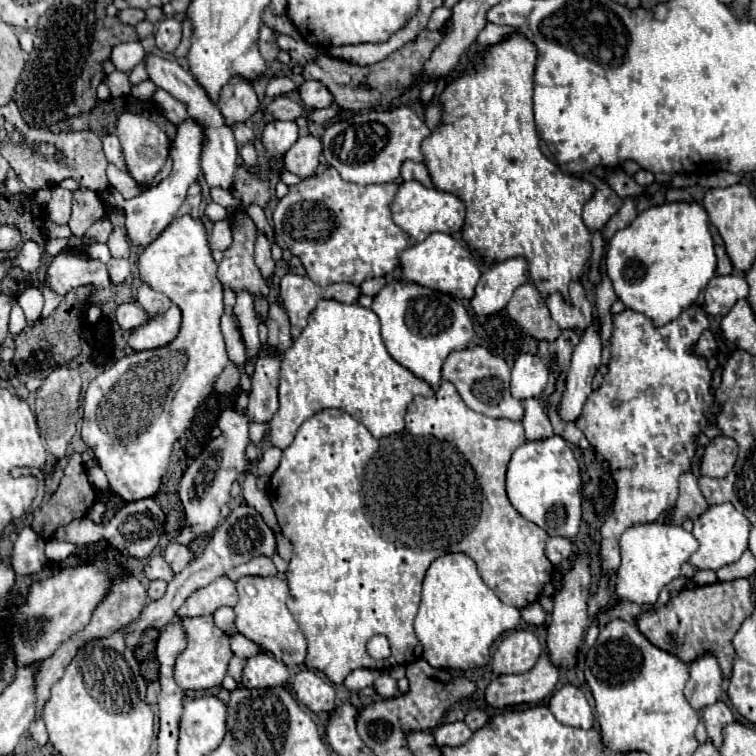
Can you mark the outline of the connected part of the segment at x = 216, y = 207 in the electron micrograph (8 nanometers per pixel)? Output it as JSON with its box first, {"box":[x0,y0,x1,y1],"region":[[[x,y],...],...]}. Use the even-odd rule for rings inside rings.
{"box":[206,202,226,222],"region":[[[208,202],[208,206],[206,206],[206,218],[208,218],[210,222],[224,220],[224,218],[226,218],[226,208],[220,206],[220,204],[216,204],[216,202]]]}

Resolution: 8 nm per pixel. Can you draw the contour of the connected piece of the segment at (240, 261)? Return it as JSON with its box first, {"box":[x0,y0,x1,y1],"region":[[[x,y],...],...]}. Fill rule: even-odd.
{"box":[218,210,268,296],"region":[[[242,210],[236,214],[232,234],[234,244],[224,250],[224,258],[218,264],[218,280],[224,288],[232,288],[234,292],[246,290],[252,296],[268,296],[268,282],[254,264],[256,226]]]}

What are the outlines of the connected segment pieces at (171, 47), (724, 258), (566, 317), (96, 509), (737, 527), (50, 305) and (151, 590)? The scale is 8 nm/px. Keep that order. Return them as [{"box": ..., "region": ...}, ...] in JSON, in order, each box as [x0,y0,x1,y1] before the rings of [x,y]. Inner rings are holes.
[{"box":[154,18,182,54],"region":[[[164,18],[160,22],[154,38],[156,38],[156,46],[160,48],[160,52],[164,52],[164,54],[174,52],[182,38],[182,22],[178,22],[176,18]]]},{"box":[716,246,734,274],"region":[[[716,246],[716,258],[718,258],[718,266],[716,266],[716,272],[718,274],[732,274],[734,268],[732,268],[732,262],[724,250],[724,246]]]},{"box":[546,282,592,330],"region":[[[580,282],[570,284],[570,304],[562,298],[562,294],[552,294],[546,298],[552,320],[560,326],[560,330],[586,330],[592,324],[592,304],[586,298],[586,292]]]},{"box":[88,502,108,524],"region":[[[96,502],[92,508],[90,508],[90,512],[88,512],[88,518],[92,520],[92,522],[96,522],[96,524],[100,524],[102,520],[104,520],[104,516],[106,516],[106,512],[108,512],[108,506],[104,504],[104,502]]]},{"box":[690,502,750,570],"region":[[[724,502],[724,504],[716,504],[710,506],[700,518],[694,520],[694,538],[698,540],[698,550],[690,556],[690,564],[698,570],[720,570],[722,566],[734,564],[742,552],[748,548],[748,532],[750,532],[750,524],[748,520],[744,520],[744,516],[740,512],[736,512],[736,508],[732,508],[732,504]]]},{"box":[42,288,64,318],"region":[[[44,288],[44,310],[42,310],[42,318],[48,318],[62,300],[64,300],[64,296],[56,296],[54,292],[48,292],[48,288]]]},{"box":[148,580,168,600],"region":[[[152,580],[150,586],[148,586],[148,596],[150,596],[150,600],[162,598],[164,592],[166,592],[166,586],[168,586],[168,584],[166,584],[164,580]]]}]

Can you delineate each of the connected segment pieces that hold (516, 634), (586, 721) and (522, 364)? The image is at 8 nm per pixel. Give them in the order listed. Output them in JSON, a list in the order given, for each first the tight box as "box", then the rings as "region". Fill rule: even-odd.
[{"box":[492,630,542,674],"region":[[[514,630],[506,634],[492,656],[492,670],[496,674],[524,674],[542,654],[538,638],[528,630]]]},{"box":[548,684,594,730],"region":[[[566,684],[560,690],[556,690],[548,702],[548,708],[556,716],[556,720],[560,720],[566,726],[588,730],[594,724],[594,712],[586,696],[576,686]]]},{"box":[512,354,548,400],"region":[[[520,354],[512,366],[512,396],[518,400],[540,398],[548,386],[548,368],[536,354]]]}]

